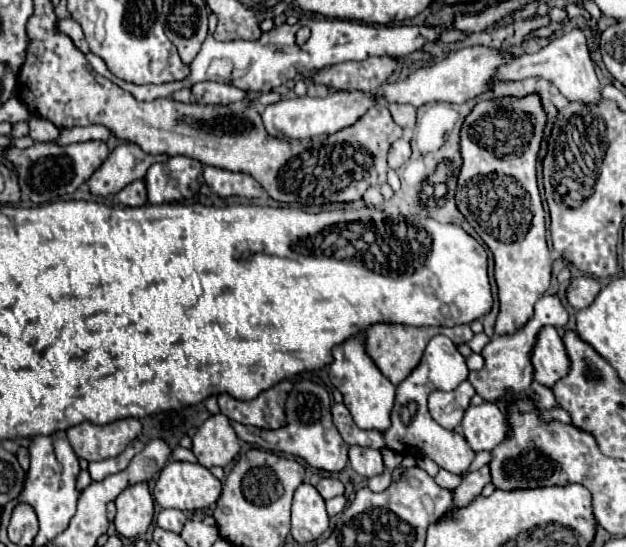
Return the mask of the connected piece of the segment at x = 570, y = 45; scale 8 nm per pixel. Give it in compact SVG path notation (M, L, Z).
M583 27L573 29L571 33L565 33L563 37L555 37L547 47L533 55L521 55L511 65L503 65L497 73L497 81L519 81L525 77L543 77L549 79L569 101L583 101L591 103L597 101L599 95L599 81L595 77L595 65L589 57L587 49L587 37Z

